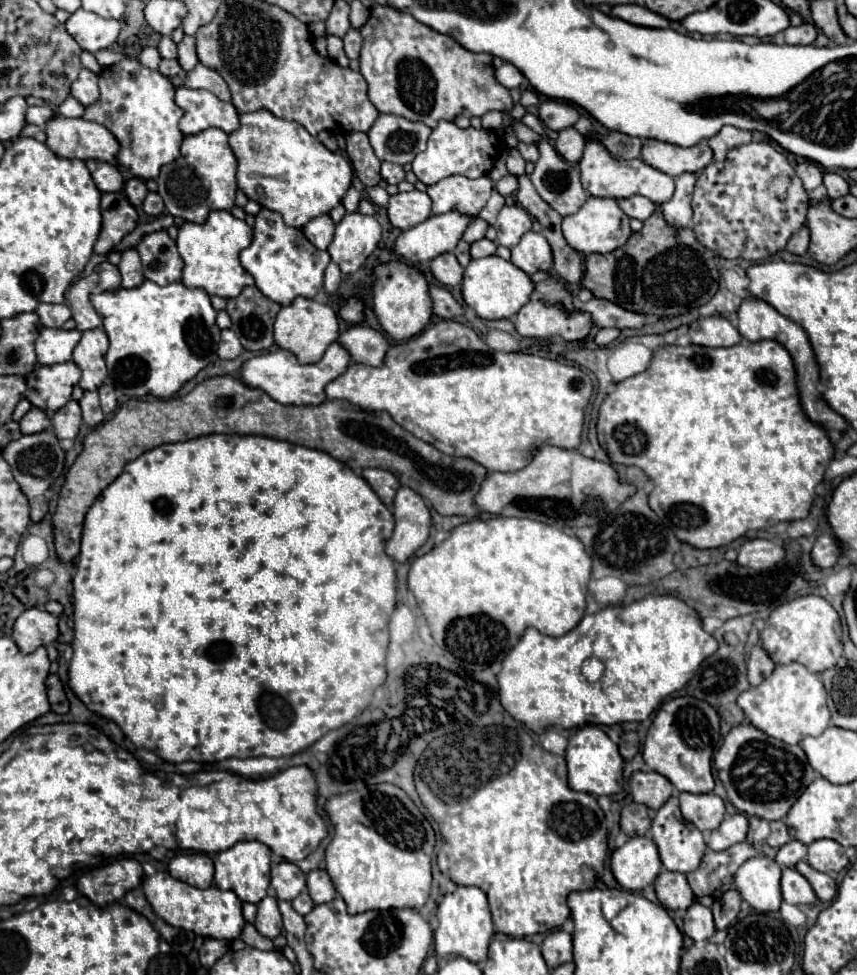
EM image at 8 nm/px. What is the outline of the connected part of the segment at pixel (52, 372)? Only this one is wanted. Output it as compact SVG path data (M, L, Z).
M73 361L39 367L31 377L27 377L25 399L39 409L57 411L71 399L71 391L79 377L79 367Z

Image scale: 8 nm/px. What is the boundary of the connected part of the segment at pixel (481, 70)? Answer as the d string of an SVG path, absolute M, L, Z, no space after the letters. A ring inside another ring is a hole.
M373 5L371 17L363 25L363 29L359 29L359 31L361 31L361 37L363 37L363 49L361 49L361 57L359 57L361 75L365 77L365 81L369 85L369 89L367 89L369 101L377 107L379 113L401 115L409 121L421 121L427 127L435 129L439 119L453 121L457 115L471 119L471 117L483 117L487 111L493 111L493 109L501 111L501 113L513 109L509 89L499 85L499 81L495 79L491 55L471 53L471 51L463 49L451 37L441 35L441 33L429 29L427 25L415 21L415 17L411 17L409 13L401 13L397 9L383 7L383 5ZM379 37L387 37L393 43L393 53L391 53L391 59L387 63L385 73L375 73L373 71L373 59L369 57L369 45Z

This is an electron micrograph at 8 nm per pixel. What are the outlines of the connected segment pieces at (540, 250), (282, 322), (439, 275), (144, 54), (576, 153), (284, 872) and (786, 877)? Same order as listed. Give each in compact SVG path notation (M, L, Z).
M525 233L521 241L511 247L511 263L527 275L535 271L549 271L553 265L553 255L547 239L541 233Z
M297 297L287 307L281 307L281 311L277 313L277 319L275 319L275 343L281 349L291 351L297 357L299 363L317 363L323 357L325 349L331 343L337 341L337 337L339 337L337 315L325 303L317 303L313 299Z
M443 253L431 261L433 277L443 285L459 285L463 279L463 267L453 253Z
M145 47L145 49L141 51L141 55L139 55L139 61L141 61L145 67L149 67L149 69L157 69L161 57L159 57L159 51L157 51L155 47Z
M567 127L563 131L559 131L555 149L559 151L559 155L569 161L569 163L577 163L583 157L583 147L585 147L585 137L575 129L575 127Z
M281 861L271 867L271 885L277 891L277 899L293 901L305 889L305 873L289 861Z
M783 869L783 877L781 877L781 895L785 903L791 905L803 905L803 903L815 903L815 891L809 885L809 881L797 871L797 869Z

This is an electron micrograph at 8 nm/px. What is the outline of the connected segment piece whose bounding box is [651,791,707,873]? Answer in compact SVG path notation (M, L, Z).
M675 791L675 793L665 801L665 805L655 813L653 823L651 823L651 837L653 837L655 845L659 845L659 857L661 857L661 863L663 863L663 867L665 867L667 871L679 871L679 873L695 871L695 869L699 867L701 857L703 857L705 851L707 851L703 833L681 817L679 801L677 801L677 791Z

